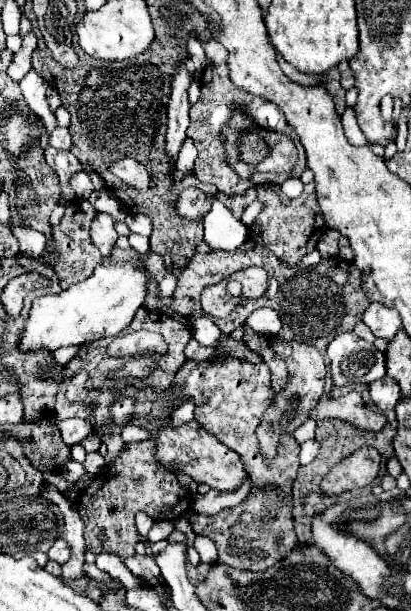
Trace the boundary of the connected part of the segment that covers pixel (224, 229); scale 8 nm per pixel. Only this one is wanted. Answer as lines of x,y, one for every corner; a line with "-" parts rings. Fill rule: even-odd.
215,201
211,211
203,219
205,225
205,243
211,251
233,251
247,239
247,225
233,217
233,213
221,203

